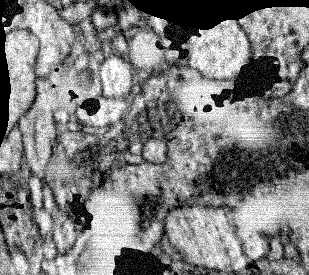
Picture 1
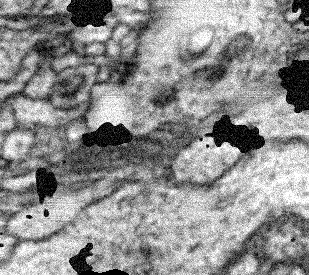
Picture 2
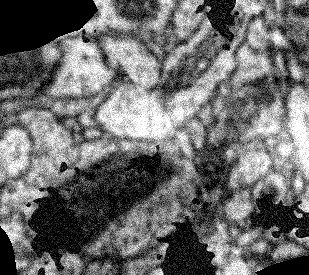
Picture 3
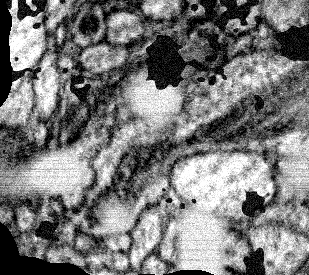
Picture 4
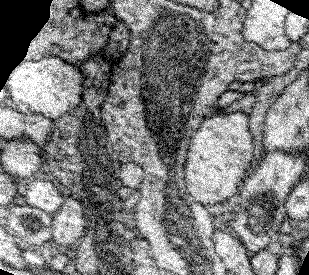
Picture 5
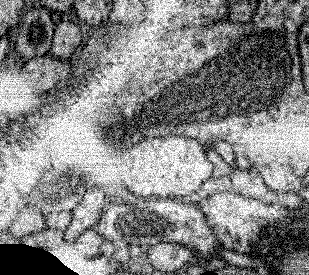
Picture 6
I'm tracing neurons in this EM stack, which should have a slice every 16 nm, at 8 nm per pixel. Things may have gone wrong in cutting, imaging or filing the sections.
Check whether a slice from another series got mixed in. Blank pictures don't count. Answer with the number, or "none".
2

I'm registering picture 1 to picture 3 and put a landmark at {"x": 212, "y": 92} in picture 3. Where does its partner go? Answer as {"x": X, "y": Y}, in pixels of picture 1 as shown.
{"x": 107, "y": 178}

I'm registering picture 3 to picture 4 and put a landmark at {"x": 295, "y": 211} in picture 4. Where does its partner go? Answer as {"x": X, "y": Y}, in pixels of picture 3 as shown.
{"x": 71, "y": 110}

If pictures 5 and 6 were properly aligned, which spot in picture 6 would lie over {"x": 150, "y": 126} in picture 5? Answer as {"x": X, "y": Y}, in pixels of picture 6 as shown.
{"x": 179, "y": 83}

